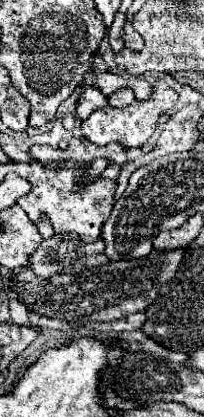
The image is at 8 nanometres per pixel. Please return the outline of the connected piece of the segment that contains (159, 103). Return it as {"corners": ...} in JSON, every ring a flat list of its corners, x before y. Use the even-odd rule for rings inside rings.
{"corners":[[159,80,159,82,155,84,155,90,153,90,151,100,147,100,147,102,135,100,131,106,127,106,127,108,123,108,123,110,105,106,103,110,97,110,95,114,91,114,91,116,89,116,87,120,83,120,83,124,81,124,83,136,85,136,87,140,99,142,99,144,107,144,109,140,113,140,113,142,123,144,125,148,139,148,139,146,143,146,143,144,147,142,147,138,153,134,159,116,161,116,165,110,169,110,175,102,177,102,177,94,175,94,173,90,169,90,167,82]]}

